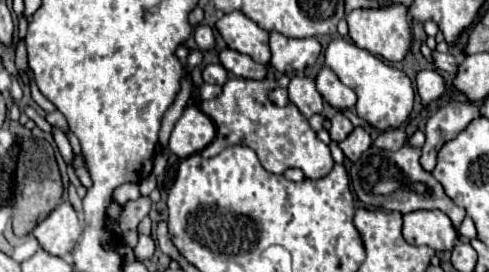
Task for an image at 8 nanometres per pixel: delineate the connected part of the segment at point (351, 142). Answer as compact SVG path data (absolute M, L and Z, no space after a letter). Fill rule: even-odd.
M355 127L351 135L339 143L339 147L349 161L357 161L361 153L365 153L371 147L371 137L363 127Z

